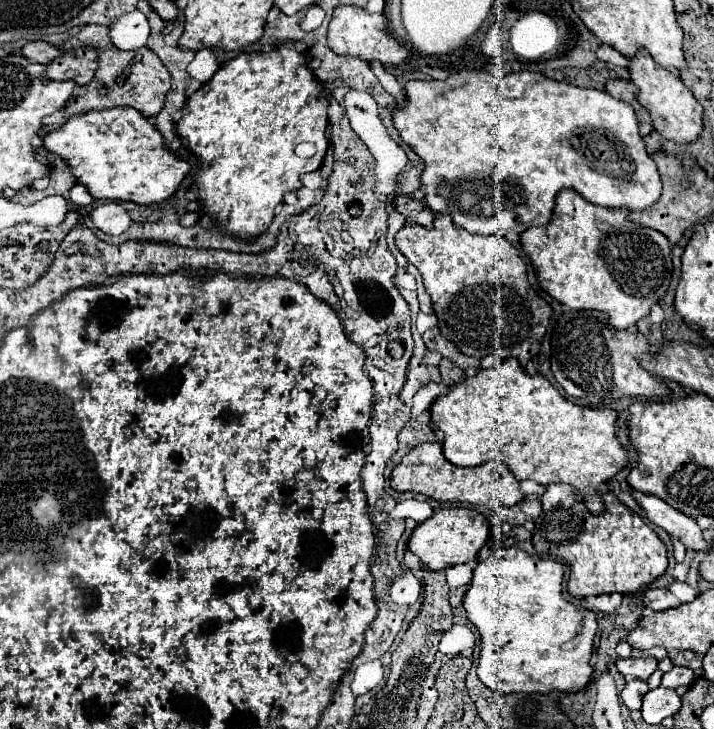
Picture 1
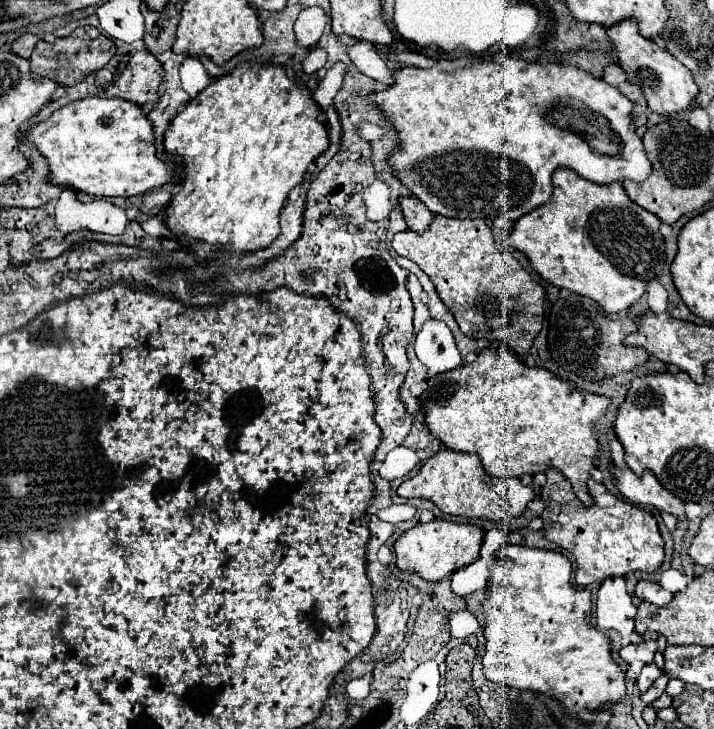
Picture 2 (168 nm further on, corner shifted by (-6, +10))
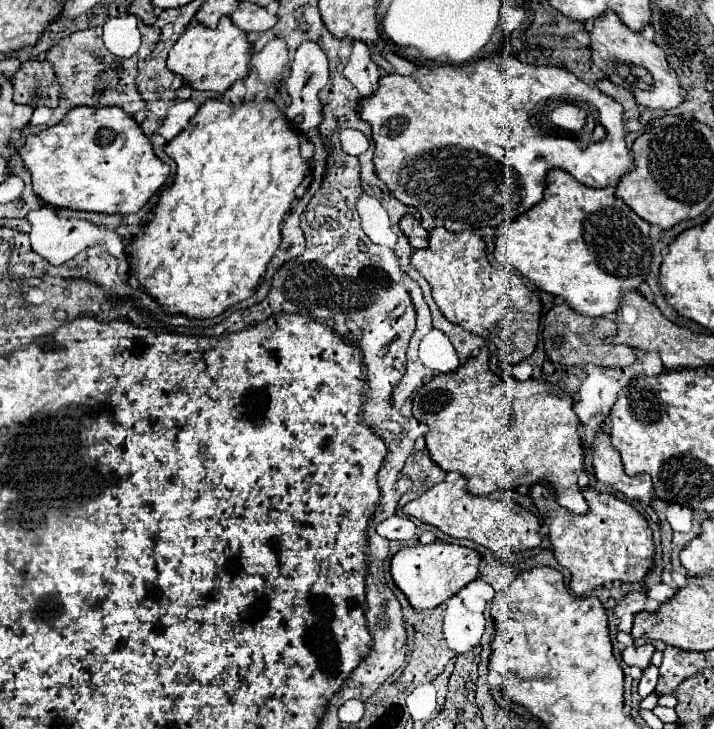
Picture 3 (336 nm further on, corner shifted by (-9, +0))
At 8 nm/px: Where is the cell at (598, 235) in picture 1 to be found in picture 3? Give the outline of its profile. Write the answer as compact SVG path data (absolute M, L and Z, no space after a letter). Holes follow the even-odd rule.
M554 168L548 170L542 202L532 206L532 210L526 214L520 214L520 218L498 228L494 256L500 264L516 268L540 290L564 298L572 310L584 316L606 316L618 310L626 290L636 290L646 278L652 254L648 230L650 224L632 212L620 198L616 198L612 186L588 188L576 182L576 178L564 170Z

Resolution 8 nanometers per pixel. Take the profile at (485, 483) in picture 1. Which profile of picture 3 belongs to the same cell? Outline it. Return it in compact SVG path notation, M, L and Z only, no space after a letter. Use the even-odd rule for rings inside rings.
M464 478L450 480L450 482L446 480L446 482L432 486L420 498L408 502L402 508L402 512L410 518L416 518L424 524L430 524L430 526L442 530L444 534L448 534L452 538L472 540L480 546L486 546L494 556L498 556L502 560L510 554L532 550L532 548L540 546L540 542L542 542L542 538L538 534L540 522L532 512L516 506L516 514L514 514L512 506L504 500L490 500L490 498L482 498L482 496L472 496L466 490Z

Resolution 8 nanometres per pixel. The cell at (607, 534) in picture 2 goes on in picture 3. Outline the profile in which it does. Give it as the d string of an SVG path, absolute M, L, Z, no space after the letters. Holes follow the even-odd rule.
M542 484L530 486L528 492L542 522L548 526L548 540L552 542L558 564L572 574L570 590L582 596L610 582L642 582L652 568L654 556L652 530L646 518L640 516L634 506L616 498L614 494L596 492L594 488L584 488L582 492L590 508L582 516L562 508L552 490Z

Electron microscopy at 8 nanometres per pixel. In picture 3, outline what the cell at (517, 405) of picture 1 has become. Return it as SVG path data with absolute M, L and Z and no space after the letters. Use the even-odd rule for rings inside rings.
M480 350L466 364L460 364L460 370L454 370L452 374L436 374L430 382L422 384L412 396L412 416L428 426L426 448L432 462L444 472L464 476L470 494L488 496L490 492L522 484L546 484L552 488L560 506L576 514L588 510L578 488L578 474L584 470L584 452L578 436L580 420L572 408L572 398L548 394L544 382L532 378L518 382L511 375L496 376L490 372L488 358L482 358Z

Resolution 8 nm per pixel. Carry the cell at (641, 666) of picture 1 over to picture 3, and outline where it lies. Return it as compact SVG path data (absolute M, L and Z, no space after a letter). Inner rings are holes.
M650 642L642 644L642 646L628 646L622 650L622 660L628 666L638 666L640 670L644 670L650 664L650 658L654 654L654 646Z

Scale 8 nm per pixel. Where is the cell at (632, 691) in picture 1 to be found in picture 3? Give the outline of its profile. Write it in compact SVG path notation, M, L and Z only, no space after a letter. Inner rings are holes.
M650 664L650 666L642 672L642 678L640 678L640 682L638 682L638 694L640 694L642 698L646 698L648 694L654 692L656 682L658 682L658 668L656 668L654 664Z

